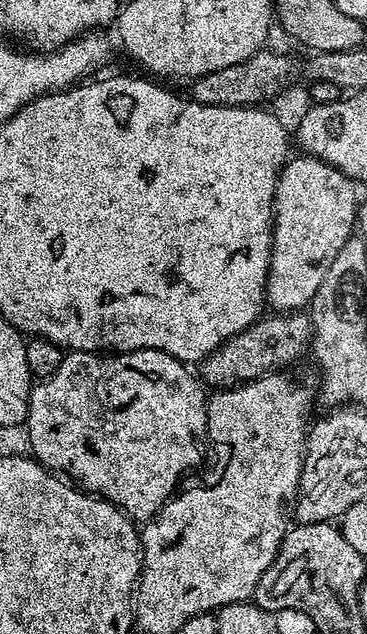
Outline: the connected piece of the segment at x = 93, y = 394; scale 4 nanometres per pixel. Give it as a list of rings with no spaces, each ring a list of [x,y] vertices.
[[[142,348],[136,352],[116,352],[114,354],[68,351],[63,357],[61,366],[57,366],[55,373],[52,376],[40,379],[32,387],[25,425],[27,440],[31,443],[29,452],[44,468],[54,470],[59,474],[66,474],[80,489],[103,497],[109,503],[114,504],[115,507],[123,509],[132,520],[146,522],[162,510],[164,504],[171,499],[173,493],[180,487],[179,479],[202,458],[203,448],[205,452],[207,398],[208,393],[205,391],[204,385],[197,379],[196,373],[183,361],[164,352],[158,352],[152,348]]]

